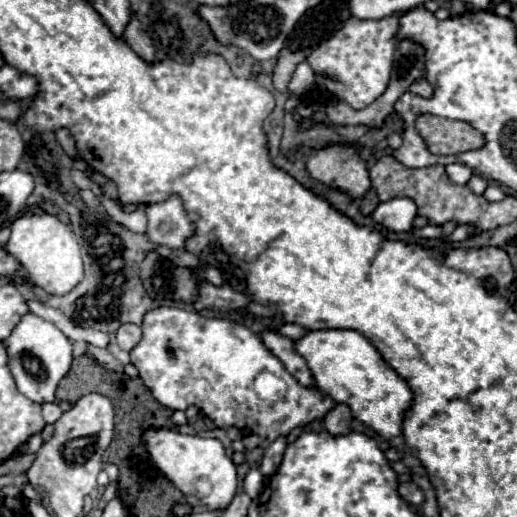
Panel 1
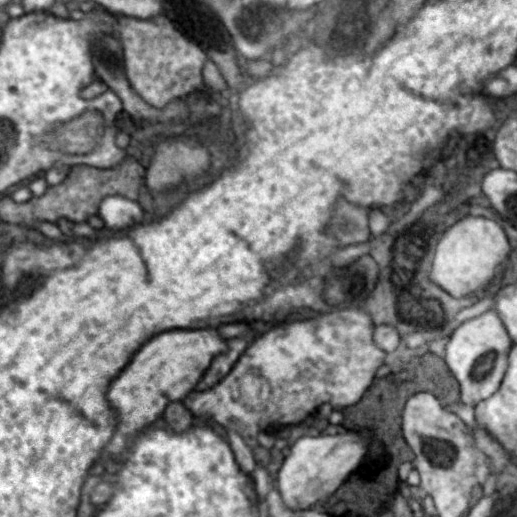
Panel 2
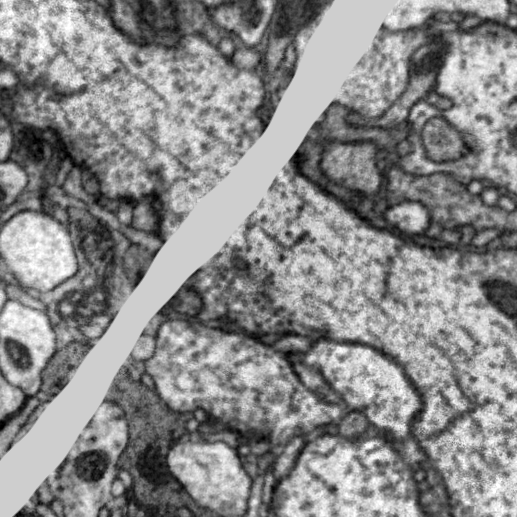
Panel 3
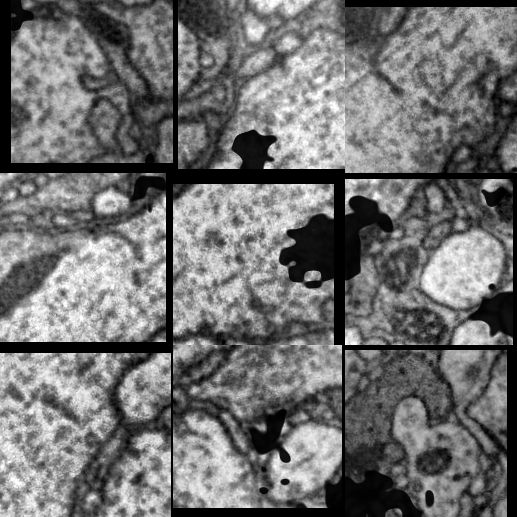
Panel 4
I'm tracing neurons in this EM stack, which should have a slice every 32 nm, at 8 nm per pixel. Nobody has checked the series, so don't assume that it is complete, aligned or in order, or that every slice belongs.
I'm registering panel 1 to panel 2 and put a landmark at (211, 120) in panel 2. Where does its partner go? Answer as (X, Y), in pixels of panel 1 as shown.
(305, 120)

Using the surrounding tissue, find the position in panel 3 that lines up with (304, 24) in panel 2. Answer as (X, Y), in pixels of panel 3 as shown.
(204, 18)

